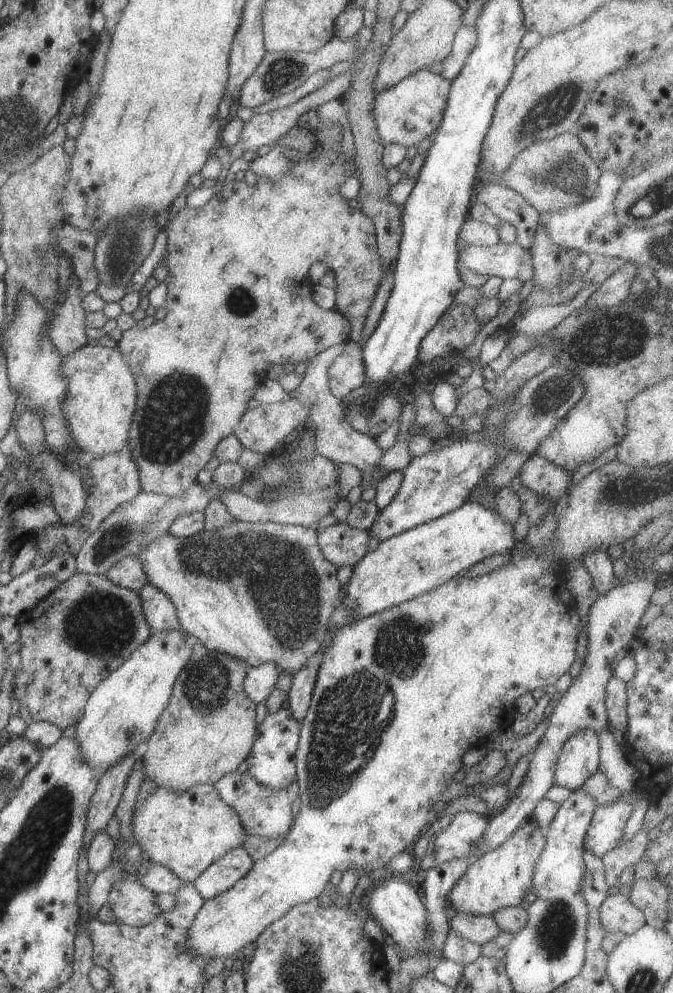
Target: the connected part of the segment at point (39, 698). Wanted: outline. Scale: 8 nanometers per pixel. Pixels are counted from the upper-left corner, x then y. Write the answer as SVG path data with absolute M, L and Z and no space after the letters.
M74 573L42 602L17 616L20 628L20 668L13 678L13 698L26 708L32 720L48 721L63 731L75 726L84 716L90 694L113 670L122 666L154 632L142 612L139 593L118 586L106 575Z

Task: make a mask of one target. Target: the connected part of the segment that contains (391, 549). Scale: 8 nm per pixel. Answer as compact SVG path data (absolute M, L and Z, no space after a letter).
M466 502L452 512L408 529L406 532L380 541L375 549L369 550L354 566L351 577L341 586L340 600L346 609L353 613L356 621L377 615L397 604L416 598L434 590L457 575L465 574L471 566L492 555L499 555L514 548L513 526L503 521L495 510L484 508L476 503Z

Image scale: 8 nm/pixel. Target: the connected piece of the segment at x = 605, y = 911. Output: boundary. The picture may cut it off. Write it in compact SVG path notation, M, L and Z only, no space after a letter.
M620 892L608 895L601 904L600 920L607 932L631 935L644 927L644 912Z

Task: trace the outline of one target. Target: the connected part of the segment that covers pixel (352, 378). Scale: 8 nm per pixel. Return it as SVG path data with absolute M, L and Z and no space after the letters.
M349 340L345 351L330 365L329 389L337 399L342 400L352 390L365 384L365 380L361 344Z

